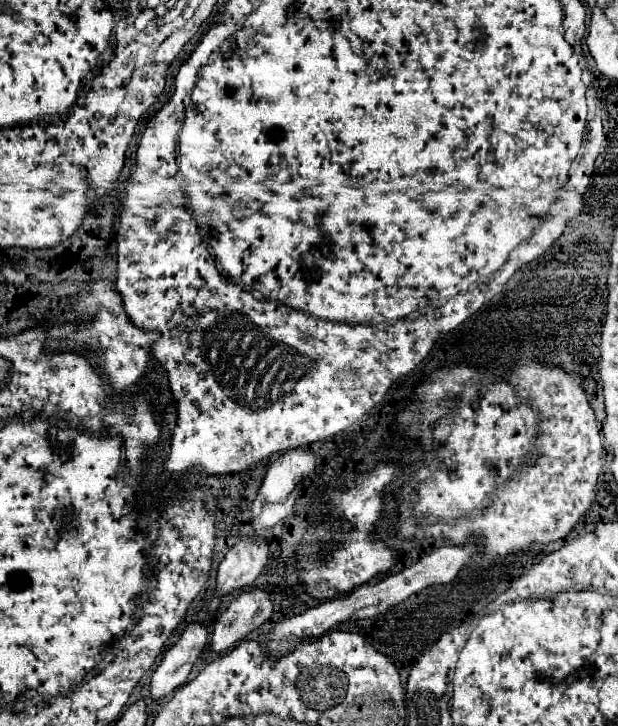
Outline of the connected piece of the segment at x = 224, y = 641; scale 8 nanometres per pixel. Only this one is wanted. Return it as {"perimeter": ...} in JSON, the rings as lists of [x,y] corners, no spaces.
{"perimeter":[[[249,588],[245,594],[237,596],[229,608],[217,618],[211,650],[227,652],[235,644],[239,644],[249,632],[257,630],[263,622],[267,622],[273,614],[273,604],[263,590]]]}

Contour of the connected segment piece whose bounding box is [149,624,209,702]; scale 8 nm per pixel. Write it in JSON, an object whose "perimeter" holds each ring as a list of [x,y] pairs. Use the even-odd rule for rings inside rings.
{"perimeter":[[[191,624],[183,632],[179,642],[165,652],[163,662],[151,676],[149,692],[151,692],[153,702],[165,698],[167,694],[171,694],[175,688],[179,688],[187,680],[195,660],[199,658],[201,650],[207,644],[207,634],[209,630],[205,626]]]}

